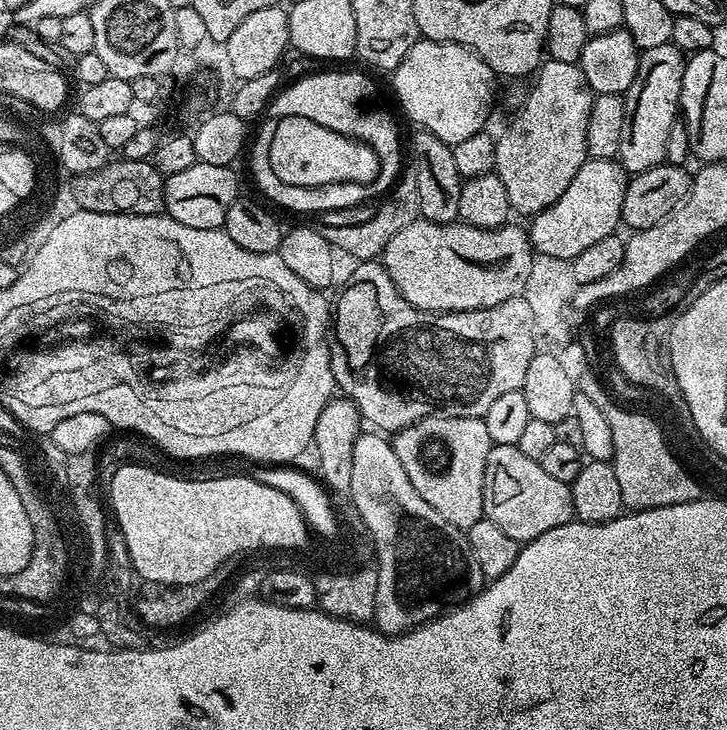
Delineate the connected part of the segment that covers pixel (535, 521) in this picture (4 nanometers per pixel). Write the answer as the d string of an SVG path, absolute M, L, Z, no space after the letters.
M493 444L486 458L484 514L508 537L527 542L554 530L554 526L573 523L572 490L546 474L539 460L526 458L515 444Z

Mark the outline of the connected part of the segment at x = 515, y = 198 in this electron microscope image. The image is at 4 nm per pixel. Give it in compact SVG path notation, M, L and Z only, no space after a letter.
M551 58L545 59L536 69L532 82L532 89L530 87L527 89L522 107L513 115L517 116L513 118L512 125L504 133L499 133L496 142L496 167L494 169L496 176L502 178L502 186L506 186L506 198L510 202L513 213L517 217L520 215L525 218L537 216L539 212L546 210L554 202L558 202L558 198L562 198L562 193L566 191L566 186L570 186L570 182L574 182L574 174L578 174L578 170L583 166L585 160L589 159L588 147L586 146L586 122L590 122L590 106L594 95L592 87L586 82L586 74L582 74L579 64L558 62Z

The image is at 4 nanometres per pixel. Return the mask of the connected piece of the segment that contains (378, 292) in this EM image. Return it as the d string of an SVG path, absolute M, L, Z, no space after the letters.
M366 260L355 265L356 269L348 276L348 281L344 284L344 289L337 294L336 300L334 296L334 307L330 312L330 339L328 340L328 353L330 354L330 366L332 367L332 373L336 379L336 387L347 399L351 400L355 404L358 411L360 411L361 417L365 421L368 420L373 429L379 430L384 434L395 434L403 430L406 426L410 426L414 422L418 422L422 418L431 416L433 414L447 414L450 416L479 416L483 417L486 414L486 410L490 410L490 405L497 400L502 398L502 394L510 394L511 392L521 391L524 387L524 379L526 378L526 366L530 366L530 358L534 358L538 351L538 337L536 335L536 327L534 326L534 314L530 310L530 302L524 300L523 295L515 296L510 298L506 302L502 302L498 306L490 306L489 308L479 308L478 310L470 310L469 312L423 312L418 310L414 306L410 306L410 302L406 302L406 298L402 298L402 294L394 286L394 282L390 278L390 274L385 270L383 263L377 262L376 260Z

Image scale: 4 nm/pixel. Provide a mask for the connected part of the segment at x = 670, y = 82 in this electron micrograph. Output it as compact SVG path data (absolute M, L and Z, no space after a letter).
M669 42L641 51L638 74L623 93L626 123L622 126L622 142L618 163L625 173L645 172L666 161L666 142L671 126L678 120L685 53Z

